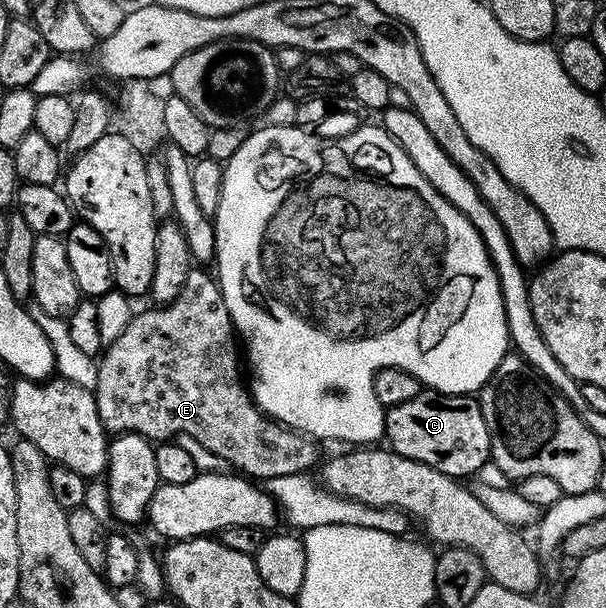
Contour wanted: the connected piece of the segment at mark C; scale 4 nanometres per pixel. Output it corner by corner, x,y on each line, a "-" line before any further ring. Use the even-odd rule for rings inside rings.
421,389
410,401
385,410
382,435
385,440
388,438
387,446
402,457
453,477
465,477
482,470
492,454
488,419
482,417
479,398
472,395
447,395

